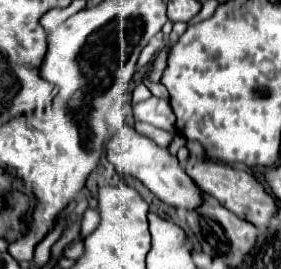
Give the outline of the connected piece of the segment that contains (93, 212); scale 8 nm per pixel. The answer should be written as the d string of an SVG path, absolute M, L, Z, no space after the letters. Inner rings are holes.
M87 208L87 212L83 214L83 222L81 222L81 236L89 236L99 224L99 210L97 208Z

